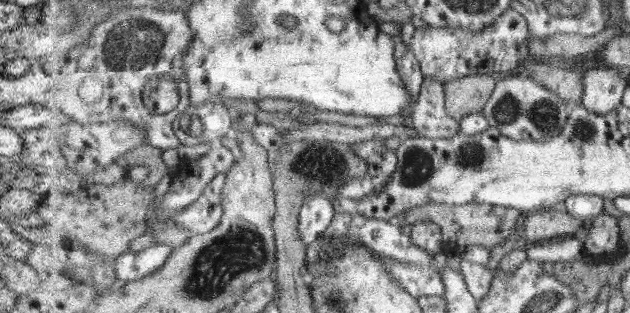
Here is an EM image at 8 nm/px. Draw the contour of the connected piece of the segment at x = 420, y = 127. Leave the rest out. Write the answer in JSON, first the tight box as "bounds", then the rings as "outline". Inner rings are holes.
{"bounds":[411,79,462,138],"outline":[[[425,79],[422,85],[411,126],[423,138],[452,138],[462,132],[460,121],[448,115],[444,85],[434,79]]]}

